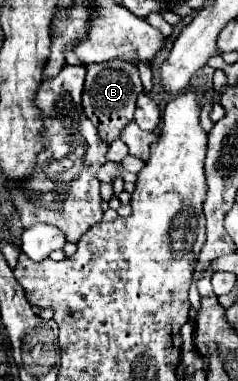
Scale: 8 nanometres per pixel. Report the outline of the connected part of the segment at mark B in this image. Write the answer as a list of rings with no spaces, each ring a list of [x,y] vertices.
[[[123,61],[113,65],[97,63],[87,67],[85,89],[83,89],[83,111],[99,129],[99,135],[103,141],[111,143],[115,137],[119,137],[121,129],[133,119],[135,99],[139,93],[143,93],[143,85],[139,79],[139,71],[133,63],[131,65]]]

